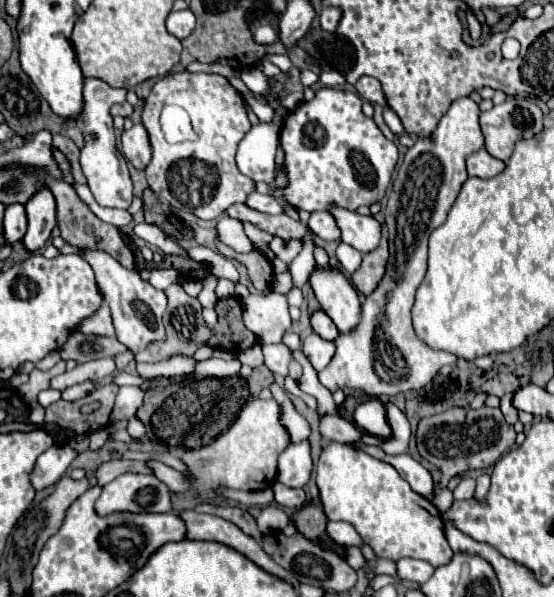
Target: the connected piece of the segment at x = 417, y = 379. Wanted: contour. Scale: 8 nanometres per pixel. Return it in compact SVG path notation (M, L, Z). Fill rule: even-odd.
M470 96L458 98L440 118L436 130L430 136L418 138L416 144L408 148L386 206L386 228L390 232L390 260L386 274L378 288L366 296L358 328L336 340L332 362L318 372L320 384L330 392L348 388L366 396L396 396L406 390L422 390L440 374L442 366L456 362L454 354L432 350L416 336L410 310L414 306L416 290L426 276L428 238L444 224L462 182L468 178L464 166L466 156L484 146L478 116L478 104Z

